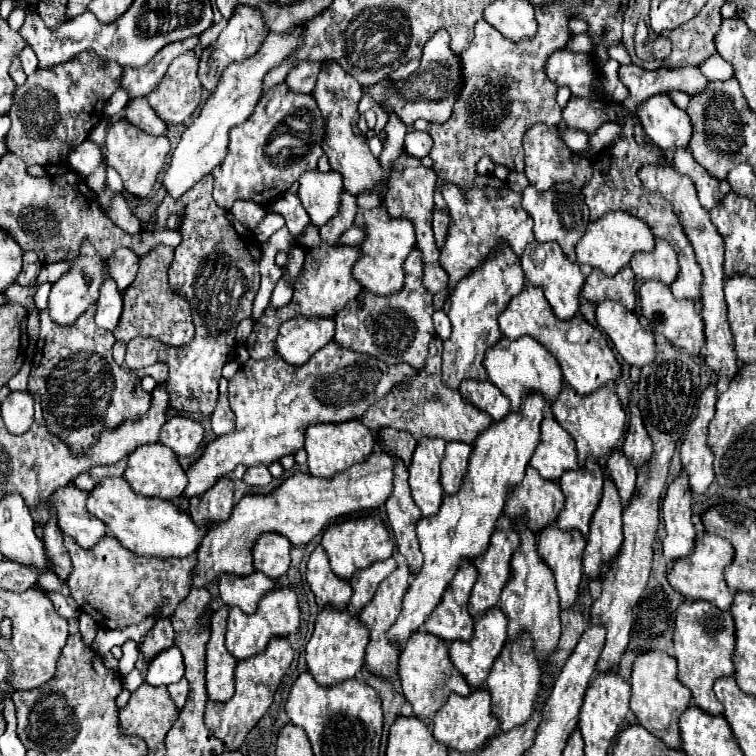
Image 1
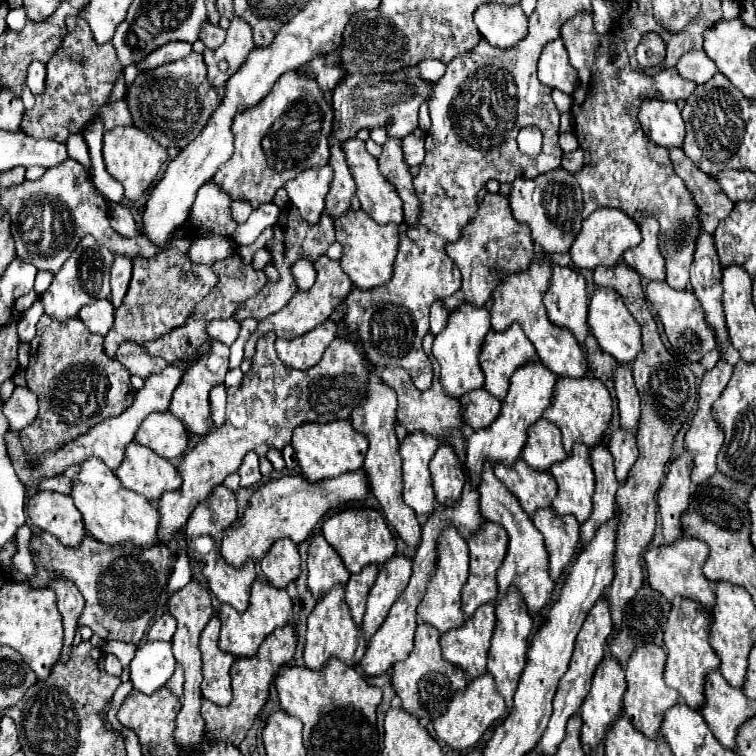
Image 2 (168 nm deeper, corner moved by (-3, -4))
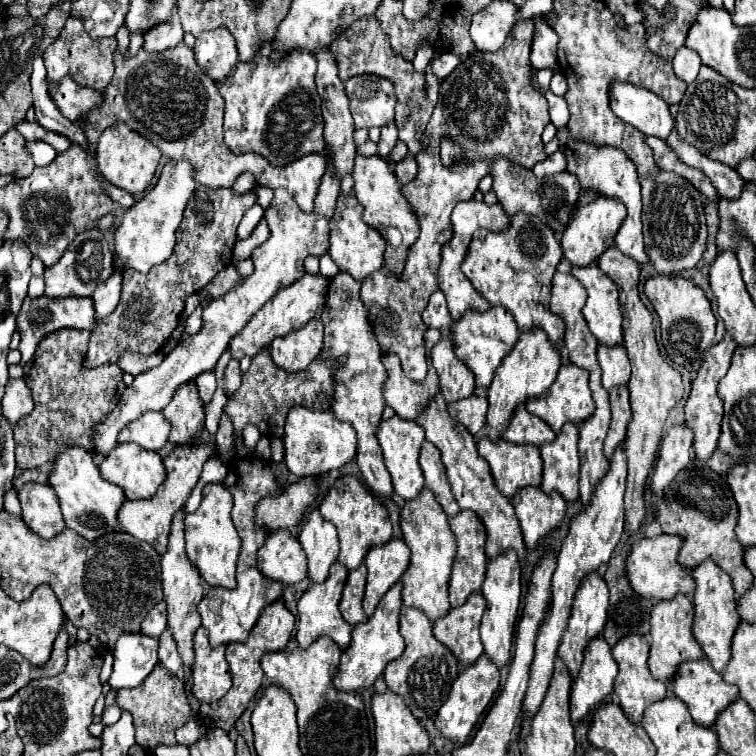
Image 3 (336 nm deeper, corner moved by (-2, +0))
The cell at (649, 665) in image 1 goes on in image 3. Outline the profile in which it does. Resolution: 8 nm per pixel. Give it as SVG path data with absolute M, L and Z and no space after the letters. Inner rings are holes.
M638 634L624 636L624 640L620 640L620 644L612 648L612 658L616 658L616 664L618 664L618 676L614 680L614 694L618 694L620 706L626 718L632 722L640 722L646 706L666 696L666 684L656 680L648 670L648 650L650 650L650 644L646 636L638 636Z

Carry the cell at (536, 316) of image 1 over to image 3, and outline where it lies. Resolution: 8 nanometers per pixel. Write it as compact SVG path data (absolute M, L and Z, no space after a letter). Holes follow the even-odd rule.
M510 216L508 232L478 230L468 246L468 256L462 262L464 276L472 286L490 302L490 306L506 308L520 332L532 326L542 328L550 342L562 344L564 322L550 312L550 284L558 262L562 260L562 248L552 228L540 224L536 216Z

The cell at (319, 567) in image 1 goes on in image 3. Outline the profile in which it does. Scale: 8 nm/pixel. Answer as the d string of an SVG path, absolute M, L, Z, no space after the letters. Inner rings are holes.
M312 510L304 526L298 534L298 542L302 544L308 556L308 576L312 582L324 582L328 578L328 570L332 562L338 558L338 536L336 526L320 516L318 510Z

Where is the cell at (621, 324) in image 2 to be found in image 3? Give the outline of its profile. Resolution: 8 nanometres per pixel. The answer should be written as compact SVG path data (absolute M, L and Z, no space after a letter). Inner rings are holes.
M596 262L588 266L572 266L570 274L586 288L588 300L582 310L590 332L606 346L622 344L622 312L618 302L618 286L598 268Z

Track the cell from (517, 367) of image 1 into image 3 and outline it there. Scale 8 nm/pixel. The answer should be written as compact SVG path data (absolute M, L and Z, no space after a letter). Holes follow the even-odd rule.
M500 306L488 308L484 312L468 310L464 318L452 322L450 326L450 340L454 344L454 352L472 370L476 378L476 386L480 388L488 388L488 384L494 378L496 368L500 366L500 360L514 348L518 334L520 332L512 314Z

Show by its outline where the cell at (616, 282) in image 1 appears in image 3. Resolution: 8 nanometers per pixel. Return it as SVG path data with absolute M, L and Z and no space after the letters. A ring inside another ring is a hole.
M616 246L604 252L600 262L602 262L600 268L614 280L614 284L620 290L620 304L624 316L624 346L628 350L628 358L632 364L632 374L628 380L632 420L628 424L628 436L624 442L624 450L628 456L628 482L626 482L624 502L626 502L626 526L628 532L634 534L640 528L640 522L644 520L644 482L656 460L656 450L662 440L668 410L680 402L680 398L684 396L684 386L682 386L682 376L672 366L668 366L658 352L654 336L654 318L638 294L638 274L640 274L638 262L624 256Z

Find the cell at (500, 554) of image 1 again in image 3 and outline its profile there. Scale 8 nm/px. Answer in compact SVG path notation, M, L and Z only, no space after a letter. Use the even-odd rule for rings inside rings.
M462 510L458 512L454 518L450 518L450 528L456 536L456 560L452 564L452 576L448 580L448 598L450 598L450 606L462 606L466 602L466 598L480 590L482 582L484 582L484 572L486 572L486 554L484 554L484 544L486 544L486 532L484 526L480 524L480 520L476 518L476 514Z

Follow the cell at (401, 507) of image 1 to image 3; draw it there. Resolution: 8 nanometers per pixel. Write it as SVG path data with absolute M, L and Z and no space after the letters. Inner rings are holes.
M338 272L332 278L330 290L328 290L328 302L322 310L322 324L324 324L324 346L320 356L322 358L334 358L346 356L346 362L334 370L334 402L332 412L338 420L350 422L358 434L358 448L356 448L356 462L362 470L362 476L372 492L380 496L392 496L392 482L388 476L388 470L382 460L380 444L376 440L376 428L382 420L384 410L384 398L382 398L382 384L386 380L386 368L382 366L382 350L380 344L372 332L372 324L368 320L368 310L364 308L360 300L360 282L356 282L352 276Z

